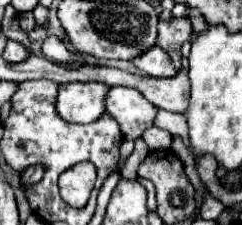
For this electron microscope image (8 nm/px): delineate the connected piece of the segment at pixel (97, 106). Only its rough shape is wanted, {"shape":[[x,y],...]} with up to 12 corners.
{"shape":[[65,83],[57,113],[93,123],[105,113],[103,83]]}

